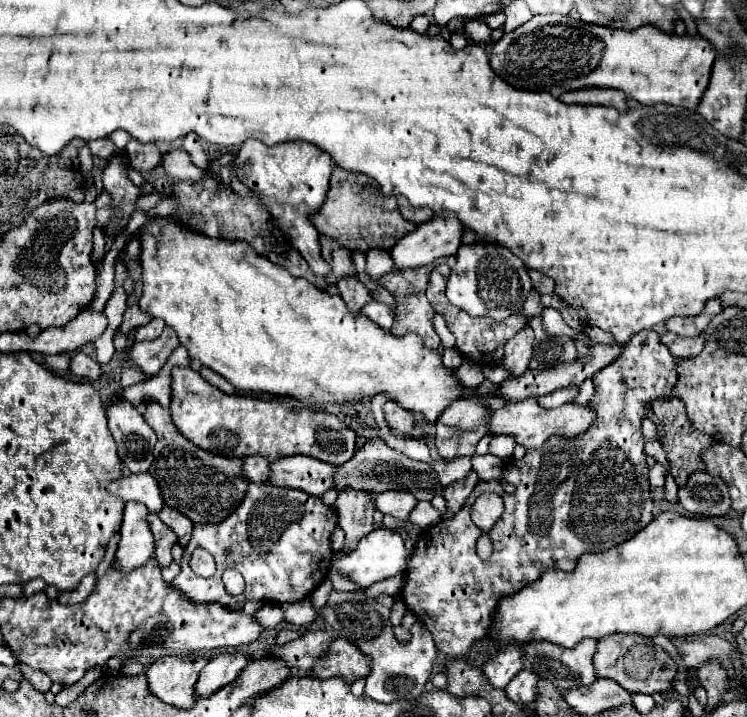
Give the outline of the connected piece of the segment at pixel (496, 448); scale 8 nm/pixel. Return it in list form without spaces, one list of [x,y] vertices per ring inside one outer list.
[[[495,435],[491,439],[491,445],[489,445],[489,453],[501,457],[501,459],[509,459],[513,455],[513,449],[515,449],[515,437],[509,437],[509,435]]]

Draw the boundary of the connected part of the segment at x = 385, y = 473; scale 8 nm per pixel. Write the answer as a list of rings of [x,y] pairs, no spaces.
[[[369,437],[359,445],[359,451],[343,465],[337,467],[335,473],[335,489],[343,489],[345,485],[353,485],[353,489],[367,489],[373,493],[383,493],[389,489],[407,489],[411,491],[417,499],[425,499],[431,501],[435,493],[443,493],[443,487],[439,483],[439,475],[437,471],[423,461],[413,461],[409,457],[405,457],[403,453],[391,449],[385,445],[383,439]]]

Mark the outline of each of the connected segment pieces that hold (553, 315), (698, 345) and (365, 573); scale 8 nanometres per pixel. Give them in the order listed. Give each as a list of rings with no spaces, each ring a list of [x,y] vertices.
[[[547,307],[547,309],[543,309],[543,331],[549,333],[549,335],[564,335],[567,337],[571,337],[573,341],[580,340],[586,345],[590,344],[590,339],[584,333],[579,333],[579,331],[575,331],[575,329],[571,329],[565,321],[563,321],[563,317],[561,317],[561,313],[557,311],[557,309],[553,309],[553,307]]]
[[[667,331],[661,335],[661,343],[667,345],[667,349],[671,351],[673,357],[683,359],[683,357],[693,357],[703,349],[703,335],[687,339],[687,337],[679,337],[679,335]]]
[[[377,527],[371,533],[367,533],[353,551],[335,553],[335,567],[341,571],[341,575],[345,575],[357,587],[367,587],[375,581],[401,575],[407,569],[407,561],[409,561],[409,551],[403,545],[401,533],[395,529],[387,529],[387,527]]]

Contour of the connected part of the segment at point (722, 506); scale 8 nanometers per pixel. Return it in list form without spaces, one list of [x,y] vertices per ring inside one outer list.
[[[705,471],[691,473],[687,485],[679,487],[677,497],[685,513],[689,507],[697,517],[725,517],[731,509],[731,499],[723,481]]]

